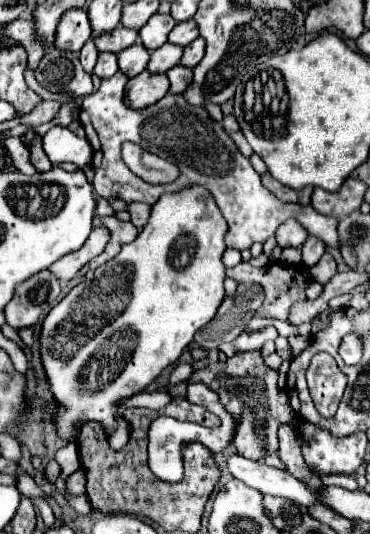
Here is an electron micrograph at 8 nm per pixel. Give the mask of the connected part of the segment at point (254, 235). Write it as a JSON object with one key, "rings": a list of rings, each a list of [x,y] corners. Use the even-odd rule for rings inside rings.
{"rings":[[[118,70],[112,78],[102,80],[100,88],[90,96],[86,96],[80,106],[80,122],[94,150],[92,166],[96,170],[94,188],[98,196],[106,200],[118,198],[124,200],[126,204],[144,202],[152,206],[158,202],[162,194],[180,192],[186,190],[188,186],[204,186],[212,194],[212,198],[216,200],[220,212],[228,222],[228,234],[226,234],[228,248],[236,248],[242,252],[248,250],[254,242],[264,244],[270,236],[274,236],[276,228],[288,218],[298,220],[308,230],[310,236],[324,240],[326,246],[340,248],[338,220],[314,212],[312,206],[284,204],[272,192],[268,192],[260,182],[260,174],[250,166],[248,158],[240,154],[240,150],[222,130],[222,124],[210,120],[210,116],[206,118],[206,110],[202,106],[190,106],[188,102],[184,102],[182,94],[168,92],[154,106],[148,106],[144,110],[132,110],[124,104],[122,98],[126,82],[128,76]],[[124,142],[134,142],[146,148],[148,152],[166,158],[168,162],[174,162],[180,168],[180,178],[172,184],[164,184],[158,188],[138,180],[138,176],[132,174],[130,168],[122,162],[120,146]]]}

